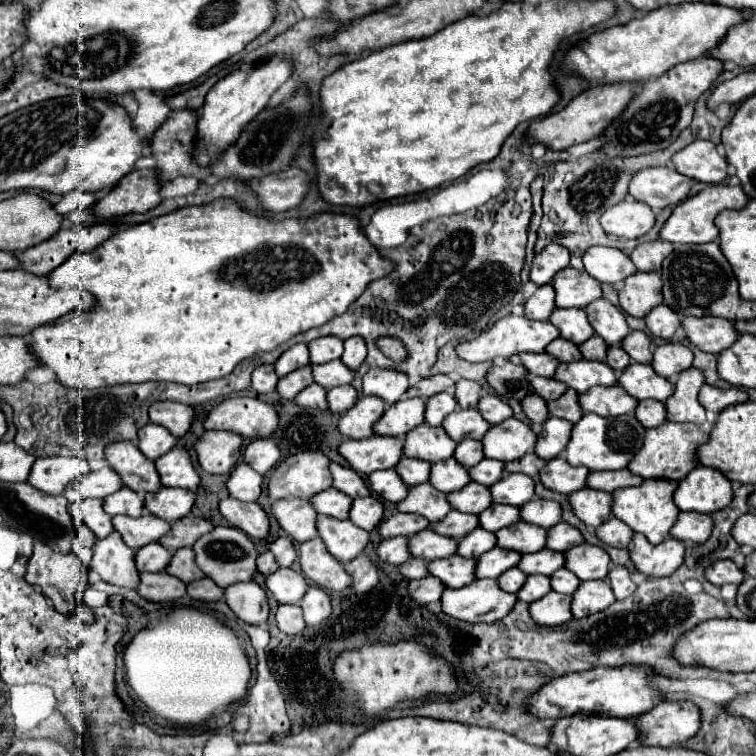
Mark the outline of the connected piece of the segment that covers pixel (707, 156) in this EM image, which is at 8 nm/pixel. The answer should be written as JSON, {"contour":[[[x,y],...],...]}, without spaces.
{"contour":[[[696,140],[672,156],[674,168],[698,182],[720,184],[726,178],[728,162],[708,140]]]}

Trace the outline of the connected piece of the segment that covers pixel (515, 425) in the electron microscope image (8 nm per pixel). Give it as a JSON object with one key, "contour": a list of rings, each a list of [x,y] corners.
{"contour":[[[508,418],[502,424],[490,426],[490,430],[484,434],[484,456],[500,462],[518,460],[526,452],[534,450],[534,438],[536,434],[528,424]]]}

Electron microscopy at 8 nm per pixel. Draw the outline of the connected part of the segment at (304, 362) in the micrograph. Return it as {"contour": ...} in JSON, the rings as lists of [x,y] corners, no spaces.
{"contour":[[[296,344],[292,348],[288,348],[274,364],[276,368],[276,374],[282,378],[302,366],[308,366],[310,364],[310,356],[308,356],[308,346],[306,344]]]}

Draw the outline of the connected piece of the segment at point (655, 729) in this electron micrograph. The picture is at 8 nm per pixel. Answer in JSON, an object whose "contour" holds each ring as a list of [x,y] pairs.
{"contour":[[[660,702],[638,718],[628,718],[638,726],[640,744],[648,746],[682,746],[698,732],[700,712],[688,702]]]}

